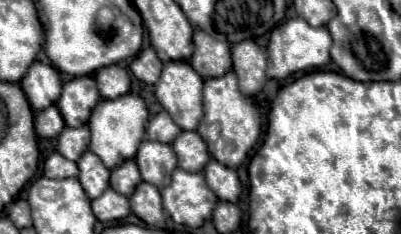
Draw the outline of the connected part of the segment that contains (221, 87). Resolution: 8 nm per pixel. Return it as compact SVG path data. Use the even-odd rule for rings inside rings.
M233 71L225 73L223 77L205 81L205 87L203 87L203 109L205 109L205 117L203 117L203 121L201 121L197 131L205 139L205 143L209 145L209 153L219 163L225 163L227 167L237 169L247 159L249 151L253 149L253 145L259 139L261 119L259 119L259 111L253 105L251 97L245 97L239 91L237 75ZM229 139L239 139L241 141L241 149L235 147L233 151L227 151L227 141Z

